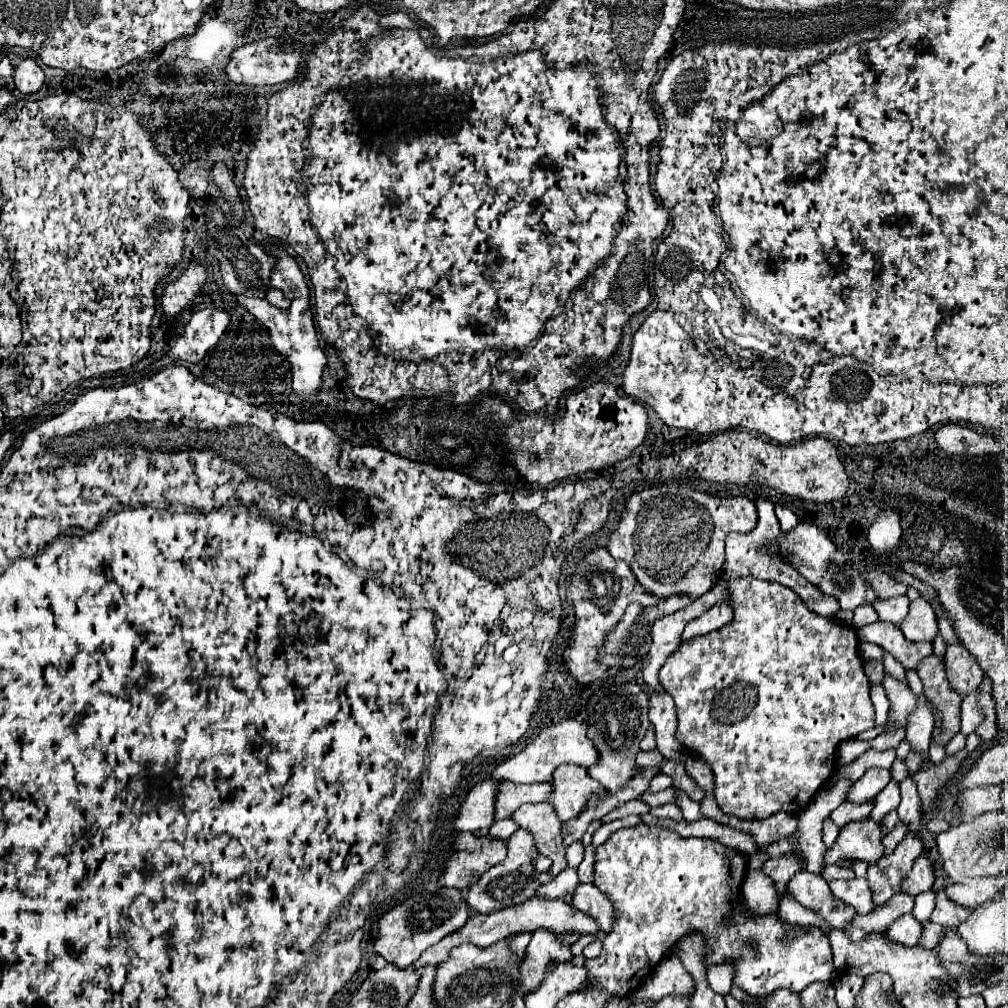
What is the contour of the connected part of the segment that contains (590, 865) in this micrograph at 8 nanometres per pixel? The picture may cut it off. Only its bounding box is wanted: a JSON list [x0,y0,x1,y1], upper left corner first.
[577,846,597,882]

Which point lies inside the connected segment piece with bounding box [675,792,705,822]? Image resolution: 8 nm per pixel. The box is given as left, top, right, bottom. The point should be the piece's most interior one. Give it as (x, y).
(691, 810)

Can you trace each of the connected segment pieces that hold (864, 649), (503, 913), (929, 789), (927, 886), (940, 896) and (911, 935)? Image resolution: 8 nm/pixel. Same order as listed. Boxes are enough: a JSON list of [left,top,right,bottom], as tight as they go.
[[859,642,887,662],[413,898,599,970],[911,732,981,812],[901,856,935,894],[931,888,969,928],[886,914,921,946]]

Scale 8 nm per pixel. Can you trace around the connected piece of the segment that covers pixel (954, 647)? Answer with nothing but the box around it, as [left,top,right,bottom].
[945,644,985,696]

